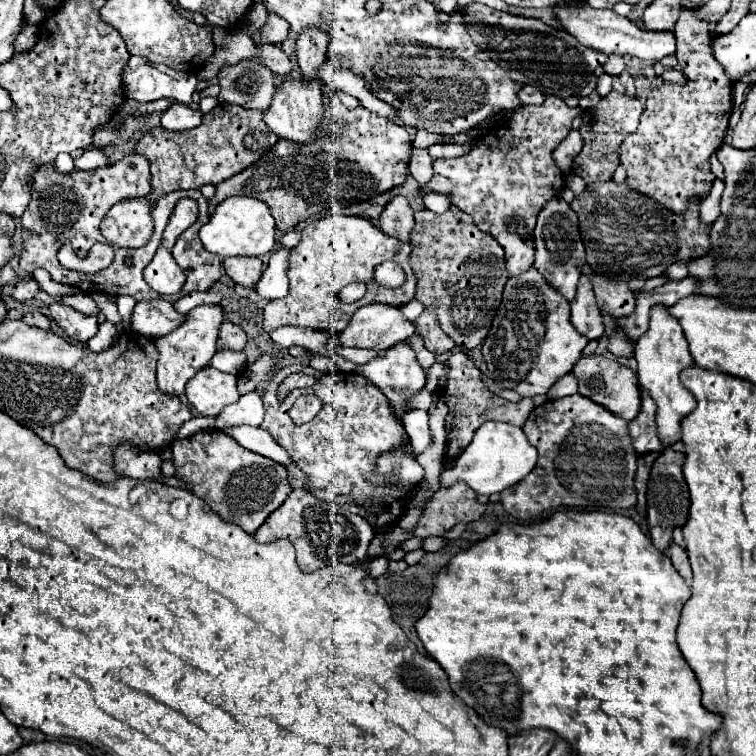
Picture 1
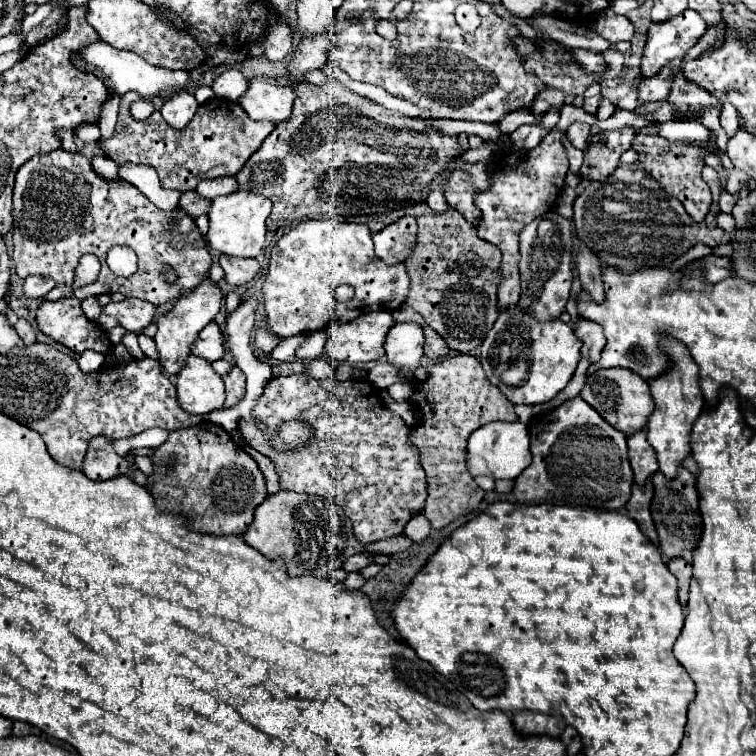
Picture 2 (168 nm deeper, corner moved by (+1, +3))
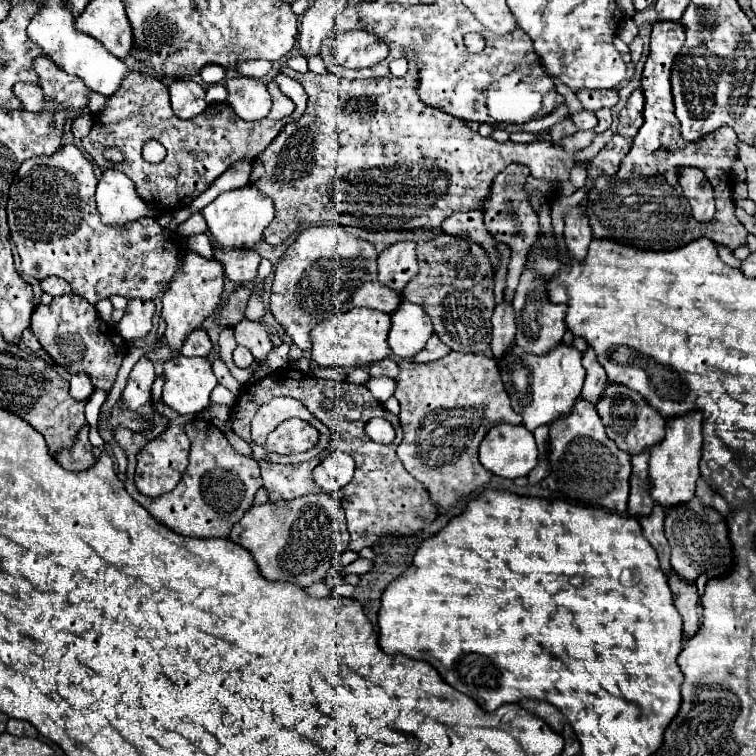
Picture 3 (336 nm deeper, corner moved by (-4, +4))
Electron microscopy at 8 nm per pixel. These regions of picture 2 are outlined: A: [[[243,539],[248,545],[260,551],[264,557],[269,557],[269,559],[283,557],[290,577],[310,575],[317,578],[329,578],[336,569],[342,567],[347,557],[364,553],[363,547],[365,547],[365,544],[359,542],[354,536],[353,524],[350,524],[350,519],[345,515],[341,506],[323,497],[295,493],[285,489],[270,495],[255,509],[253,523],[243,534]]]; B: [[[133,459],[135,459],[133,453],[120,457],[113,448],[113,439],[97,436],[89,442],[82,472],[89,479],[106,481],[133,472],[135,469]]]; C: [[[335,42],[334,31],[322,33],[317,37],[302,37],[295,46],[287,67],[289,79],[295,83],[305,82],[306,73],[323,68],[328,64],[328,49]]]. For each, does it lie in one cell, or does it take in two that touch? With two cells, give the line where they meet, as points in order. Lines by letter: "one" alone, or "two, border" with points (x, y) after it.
A: one
B: one
C: one

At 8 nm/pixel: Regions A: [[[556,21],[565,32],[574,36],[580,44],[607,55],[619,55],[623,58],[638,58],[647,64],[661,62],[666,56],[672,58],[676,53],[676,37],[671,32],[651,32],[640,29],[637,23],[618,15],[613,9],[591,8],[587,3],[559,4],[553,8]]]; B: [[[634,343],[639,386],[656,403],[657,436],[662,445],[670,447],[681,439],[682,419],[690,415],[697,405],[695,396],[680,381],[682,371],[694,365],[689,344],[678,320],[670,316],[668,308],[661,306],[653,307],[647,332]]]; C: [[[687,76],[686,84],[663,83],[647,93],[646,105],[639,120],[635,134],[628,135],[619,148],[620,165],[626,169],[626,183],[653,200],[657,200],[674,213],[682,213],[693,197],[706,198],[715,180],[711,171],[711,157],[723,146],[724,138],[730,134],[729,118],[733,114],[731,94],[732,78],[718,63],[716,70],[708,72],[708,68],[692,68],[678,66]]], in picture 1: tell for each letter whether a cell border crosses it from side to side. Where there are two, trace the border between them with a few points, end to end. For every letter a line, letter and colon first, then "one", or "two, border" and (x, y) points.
A: one
B: one
C: one

